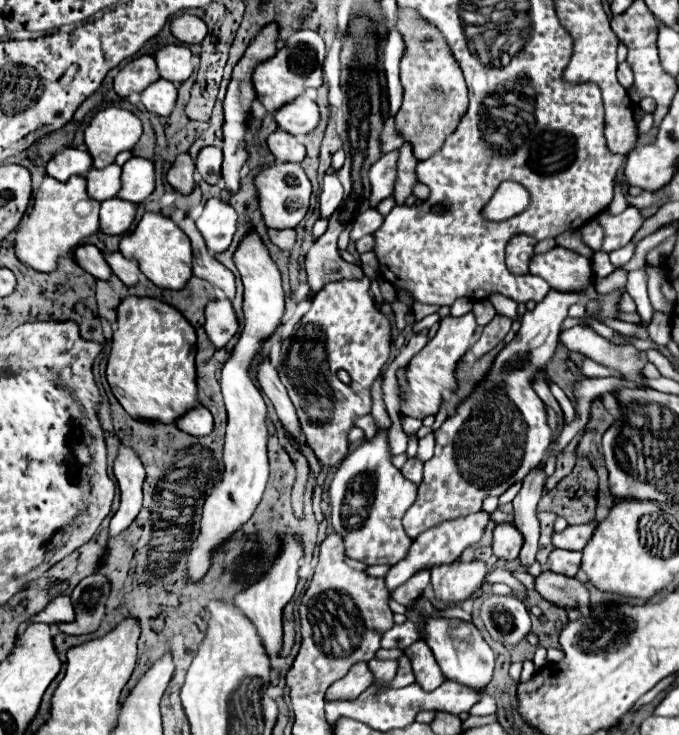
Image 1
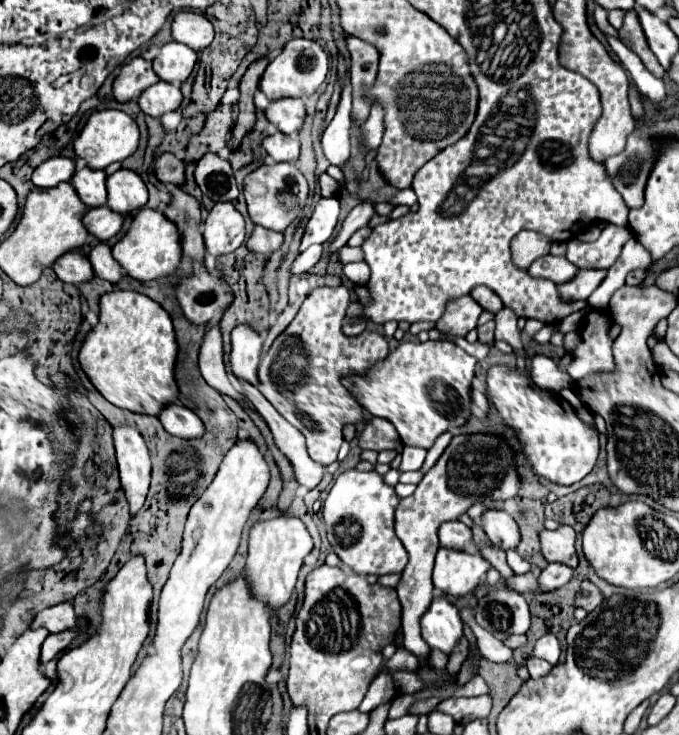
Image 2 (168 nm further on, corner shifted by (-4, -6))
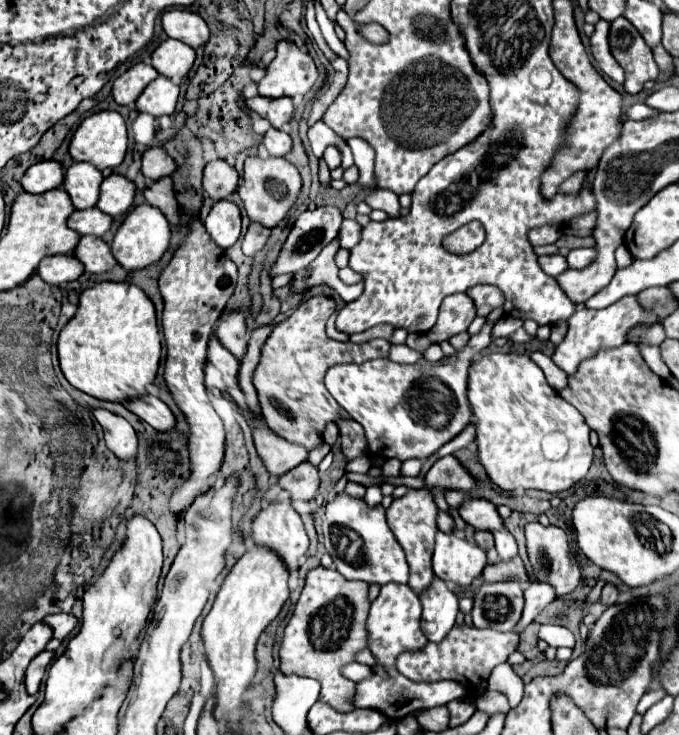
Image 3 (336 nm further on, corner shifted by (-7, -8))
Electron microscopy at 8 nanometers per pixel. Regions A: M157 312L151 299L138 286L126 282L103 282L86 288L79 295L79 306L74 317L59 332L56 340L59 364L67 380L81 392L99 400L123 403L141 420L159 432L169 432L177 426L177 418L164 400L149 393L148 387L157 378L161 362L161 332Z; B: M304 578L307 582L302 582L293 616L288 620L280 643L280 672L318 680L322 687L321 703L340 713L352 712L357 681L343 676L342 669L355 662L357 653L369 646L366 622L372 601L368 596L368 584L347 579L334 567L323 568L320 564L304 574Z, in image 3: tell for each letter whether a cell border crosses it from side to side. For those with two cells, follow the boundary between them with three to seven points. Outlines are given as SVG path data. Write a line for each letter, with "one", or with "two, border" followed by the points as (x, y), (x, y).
A: two, border (148, 391), (141, 397), (122, 402)
B: one

